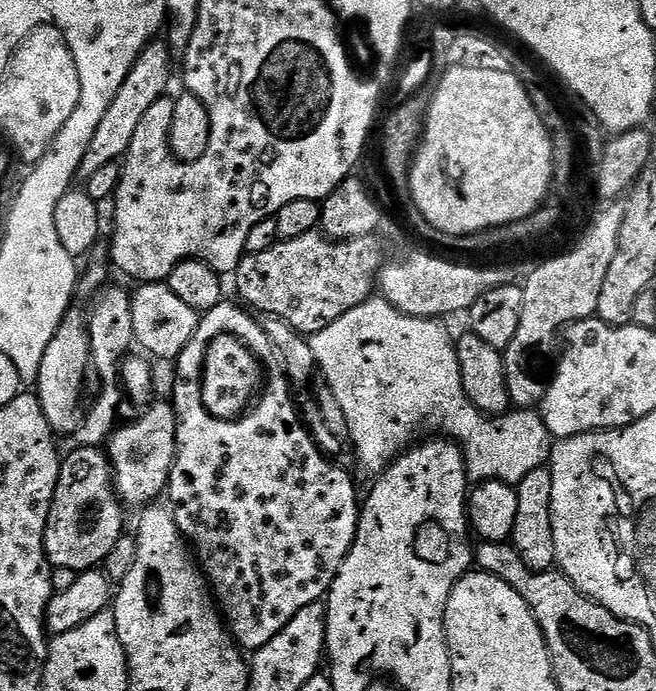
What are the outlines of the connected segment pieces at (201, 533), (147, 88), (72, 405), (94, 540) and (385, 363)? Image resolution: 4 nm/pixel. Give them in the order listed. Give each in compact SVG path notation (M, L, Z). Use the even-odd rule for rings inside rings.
M222 302L214 306L214 310L201 315L194 338L190 338L186 350L182 350L174 364L176 461L168 479L166 500L169 500L167 503L178 530L194 549L195 559L210 585L232 639L241 649L255 650L266 646L266 642L281 632L298 610L321 603L327 597L346 554L356 540L362 500L359 495L356 497L355 482L320 453L319 446L304 429L288 393L289 380L272 380L268 392L256 384L252 390L254 398L246 400L240 412L232 416L216 414L216 420L206 416L200 406L198 382L204 386L202 380L208 376L208 356L214 342L220 338L214 334L224 328L232 328L232 332L242 334L254 350L270 362L270 366L276 366L272 362L274 358L280 358L262 330L259 319L251 311L228 303Z
M164 42L150 43L144 47L142 54L138 54L130 74L126 74L126 82L122 82L118 94L114 94L110 110L106 110L102 122L98 122L98 130L94 130L94 139L91 140L85 157L82 158L82 166L78 166L76 171L81 181L87 182L102 166L106 166L106 162L123 161L124 155L130 150L130 142L134 139L134 130L138 130L146 110L150 110L150 106L154 106L154 102L158 102L158 98L169 91L172 59L174 53Z
M76 310L69 311L58 326L50 346L46 346L46 354L42 354L42 370L34 385L46 414L46 422L50 422L57 437L71 437L84 422L84 383L88 380L88 368L90 372L92 367L92 347L85 317L79 316Z
M76 446L60 462L58 486L44 531L44 552L52 568L74 570L77 574L103 565L114 542L125 535L122 501L116 494L112 466L96 446Z
M373 298L362 302L358 306L354 306L354 310L350 310L346 314L342 314L342 318L338 318L338 322L330 322L330 326L326 326L326 330L318 330L311 333L310 343L314 350L314 358L318 365L319 371L324 372L324 376L328 379L330 395L333 400L338 402L338 406L342 406L342 414L346 414L346 426L348 427L347 439L352 440L352 444L356 447L356 456L369 468L373 474L379 474L401 455L417 439L416 435L420 432L420 427L424 427L428 434L443 434L447 439L460 445L460 451L464 454L464 466L468 470L468 475L473 481L483 482L485 480L501 480L503 484L517 485L522 482L522 478L526 478L526 474L530 474L530 470L541 467L549 459L554 443L553 437L549 436L544 420L541 418L539 411L536 410L509 410L502 416L485 416L483 412L477 410L474 402L470 402L470 398L466 394L466 390L462 386L462 373L460 372L460 363L458 362L458 354L456 353L456 340L454 336L448 333L448 328L443 319L440 318L418 318L417 316L407 316L396 309L389 300L383 298Z

